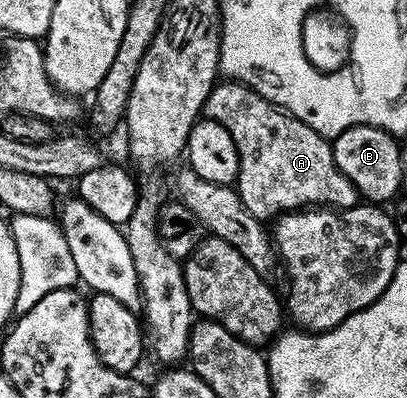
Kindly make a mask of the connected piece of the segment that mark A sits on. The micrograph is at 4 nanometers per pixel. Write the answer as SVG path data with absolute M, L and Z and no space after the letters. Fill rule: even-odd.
M221 81L213 86L210 96L204 105L203 117L213 118L230 132L236 150L240 154L240 177L238 189L240 199L252 215L261 220L272 220L289 211L301 208L339 208L348 210L361 201L356 185L346 177L334 164L332 143L323 138L314 128L310 128L302 120L298 120L287 110L281 110L274 103L268 102L258 92L241 82Z

